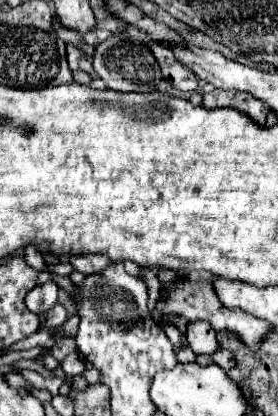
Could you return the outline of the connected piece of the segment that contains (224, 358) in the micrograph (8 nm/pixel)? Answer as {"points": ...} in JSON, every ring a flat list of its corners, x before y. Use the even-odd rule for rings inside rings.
{"points":[[218,348,217,352,209,356,197,356,199,364,219,364,225,372,229,372,235,366,233,353,225,348]]}

